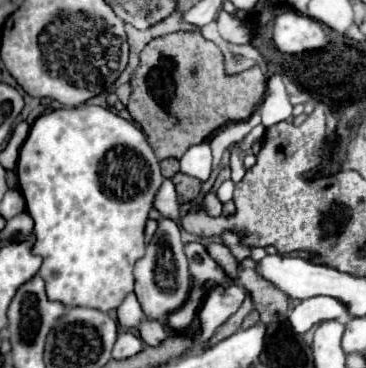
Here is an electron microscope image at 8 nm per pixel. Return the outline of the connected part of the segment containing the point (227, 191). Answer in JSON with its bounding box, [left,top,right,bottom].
[216,179,235,204]

